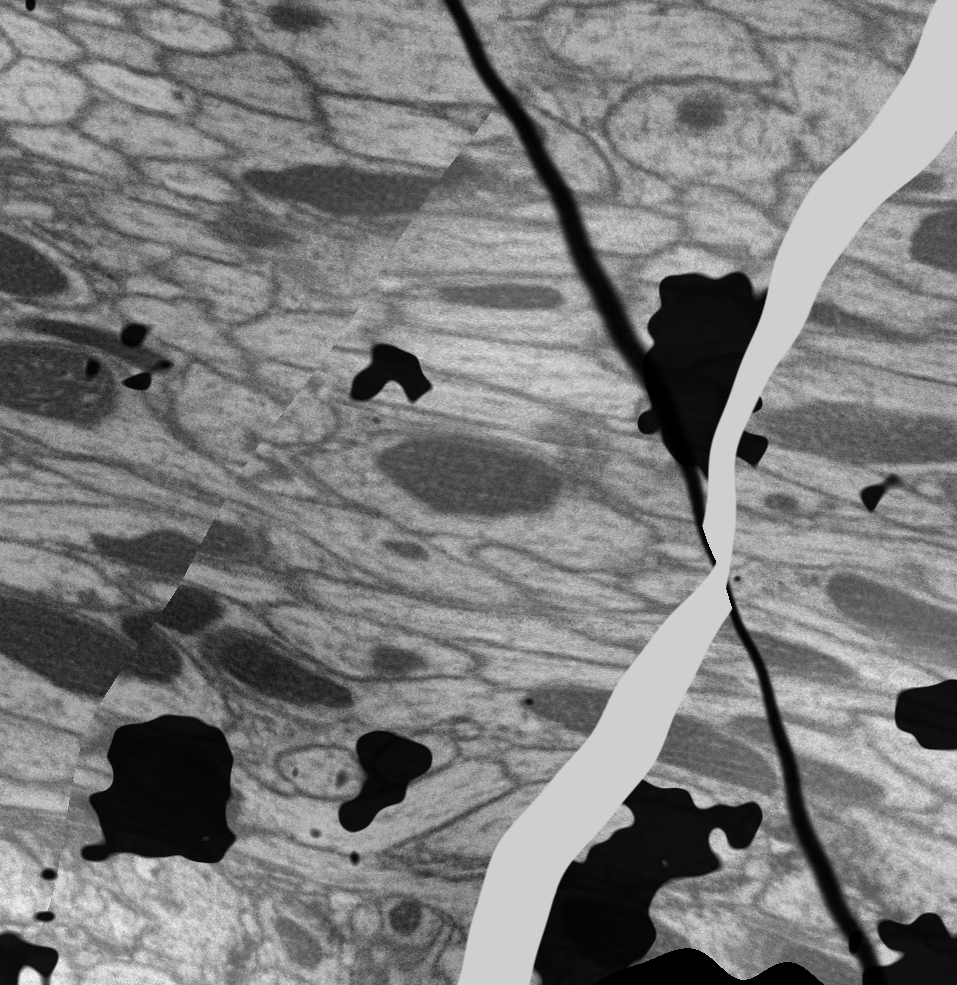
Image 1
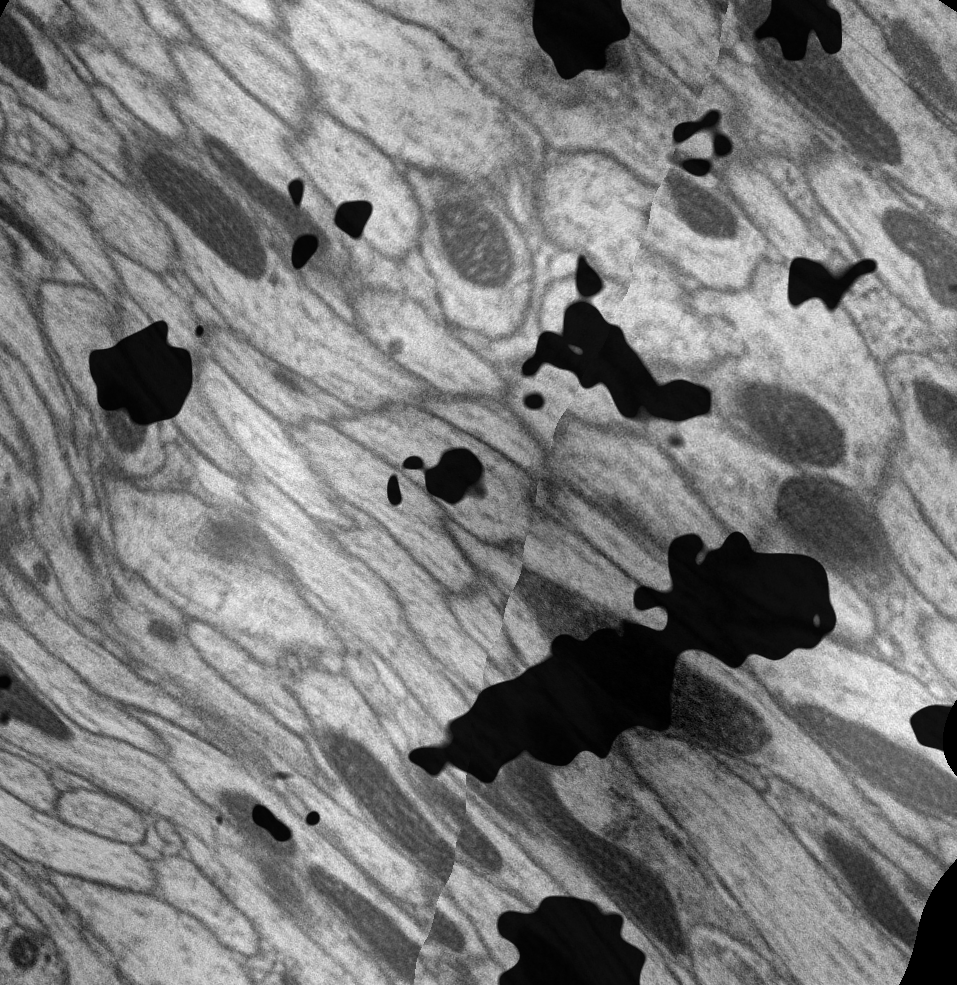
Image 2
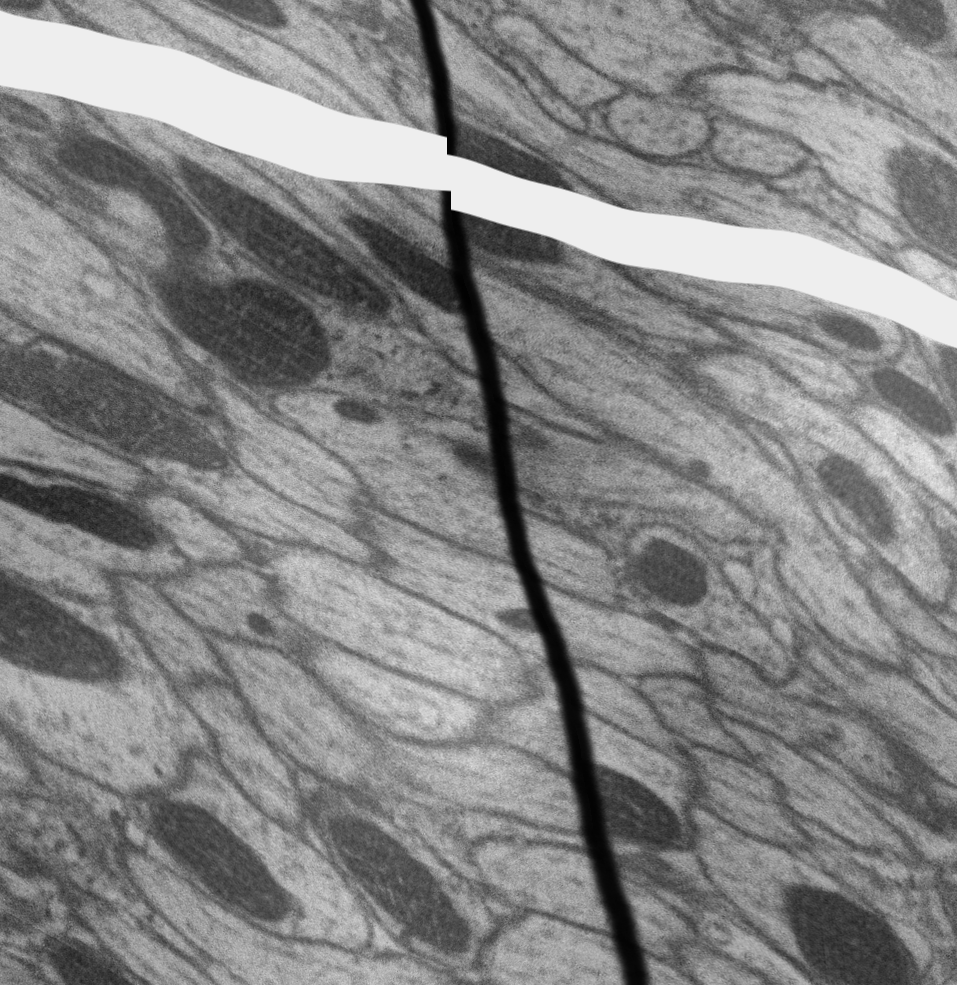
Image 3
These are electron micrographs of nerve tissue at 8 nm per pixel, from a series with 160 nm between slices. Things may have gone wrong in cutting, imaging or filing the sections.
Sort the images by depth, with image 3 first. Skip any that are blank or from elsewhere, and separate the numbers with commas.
3, 2, 1

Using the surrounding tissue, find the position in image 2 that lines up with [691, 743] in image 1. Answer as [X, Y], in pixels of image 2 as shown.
[286, 888]

